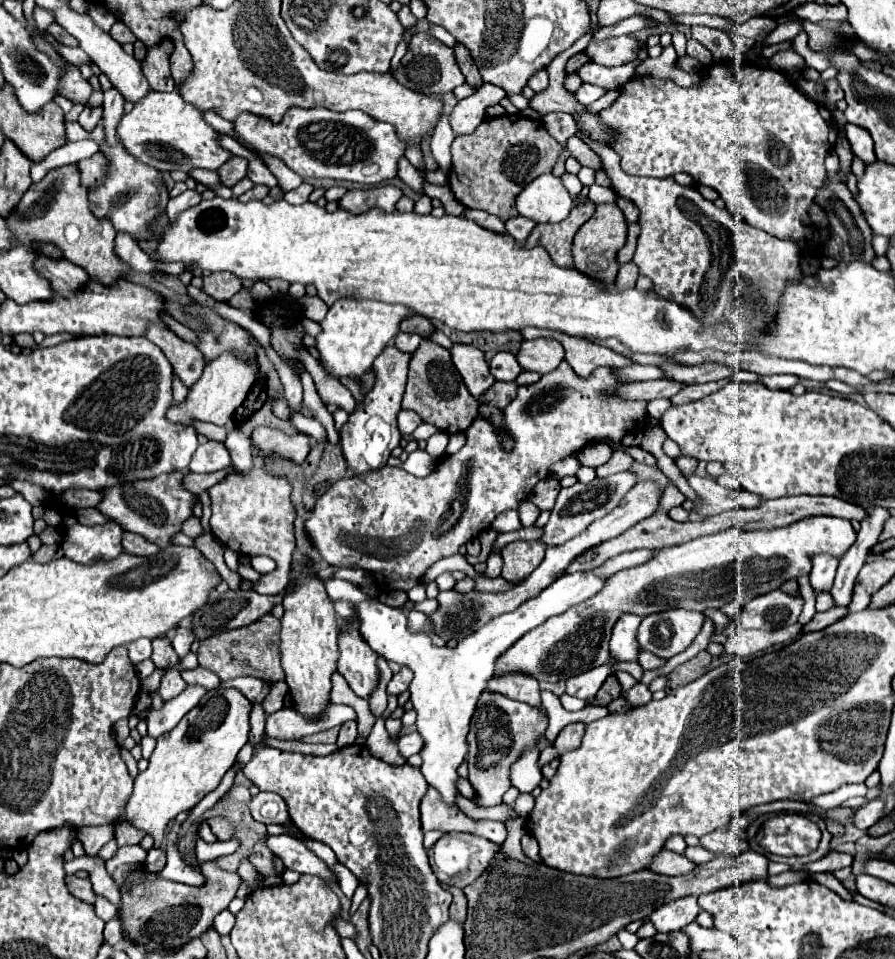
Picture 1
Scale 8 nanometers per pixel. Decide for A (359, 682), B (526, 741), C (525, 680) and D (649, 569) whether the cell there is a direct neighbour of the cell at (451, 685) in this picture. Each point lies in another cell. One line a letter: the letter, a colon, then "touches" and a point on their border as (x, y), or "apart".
A: touches (360, 632)
B: touches (470, 722)
C: touches (488, 680)
D: touches (545, 621)

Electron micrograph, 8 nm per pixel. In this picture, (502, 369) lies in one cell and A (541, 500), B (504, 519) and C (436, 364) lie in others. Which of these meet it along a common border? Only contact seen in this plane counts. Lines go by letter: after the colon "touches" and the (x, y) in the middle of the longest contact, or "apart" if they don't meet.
A: apart
B: apart
C: apart

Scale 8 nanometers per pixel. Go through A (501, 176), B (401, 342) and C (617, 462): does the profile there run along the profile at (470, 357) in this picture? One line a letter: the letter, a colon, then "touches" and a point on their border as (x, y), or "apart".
A: apart
B: apart
C: apart

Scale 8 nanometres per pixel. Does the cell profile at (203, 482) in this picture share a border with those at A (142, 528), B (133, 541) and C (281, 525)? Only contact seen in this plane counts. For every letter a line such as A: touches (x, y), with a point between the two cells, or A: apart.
A: touches (185, 488)
B: apart
C: touches (221, 480)

